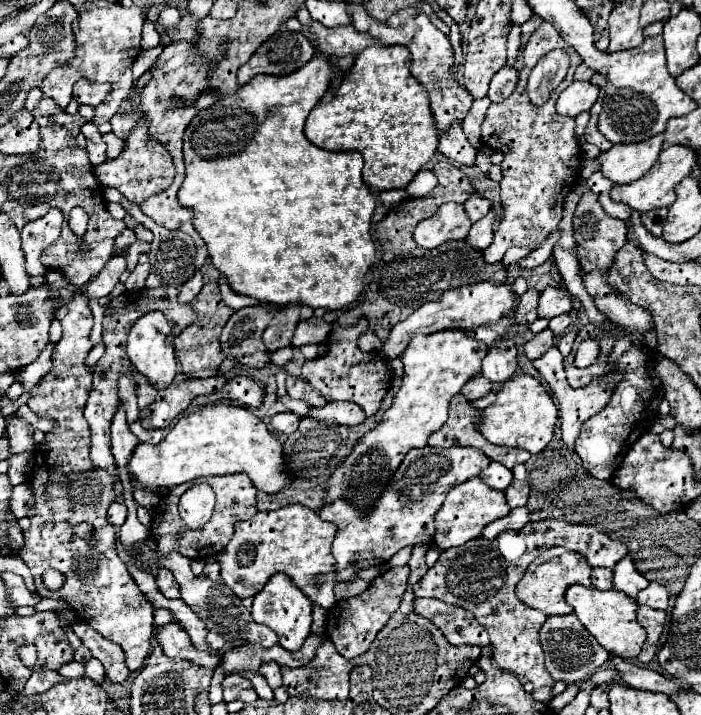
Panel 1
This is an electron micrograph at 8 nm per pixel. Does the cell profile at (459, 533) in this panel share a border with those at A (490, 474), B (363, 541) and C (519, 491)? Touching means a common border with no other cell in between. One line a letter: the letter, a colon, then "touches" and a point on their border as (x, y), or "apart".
A: touches (489, 485)
B: touches (444, 500)
C: touches (506, 500)

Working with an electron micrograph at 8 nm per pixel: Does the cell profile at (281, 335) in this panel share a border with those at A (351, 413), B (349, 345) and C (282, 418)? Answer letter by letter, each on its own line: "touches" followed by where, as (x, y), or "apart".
A: apart
B: apart
C: apart

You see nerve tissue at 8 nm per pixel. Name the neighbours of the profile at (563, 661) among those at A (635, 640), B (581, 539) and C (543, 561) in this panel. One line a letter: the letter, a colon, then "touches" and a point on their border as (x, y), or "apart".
A: touches (591, 634)
B: touches (543, 652)
C: touches (559, 614)

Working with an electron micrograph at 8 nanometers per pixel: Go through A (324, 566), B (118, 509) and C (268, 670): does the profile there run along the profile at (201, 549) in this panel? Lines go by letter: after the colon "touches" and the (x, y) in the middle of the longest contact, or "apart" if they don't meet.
A: touches (233, 532)
B: apart
C: apart

